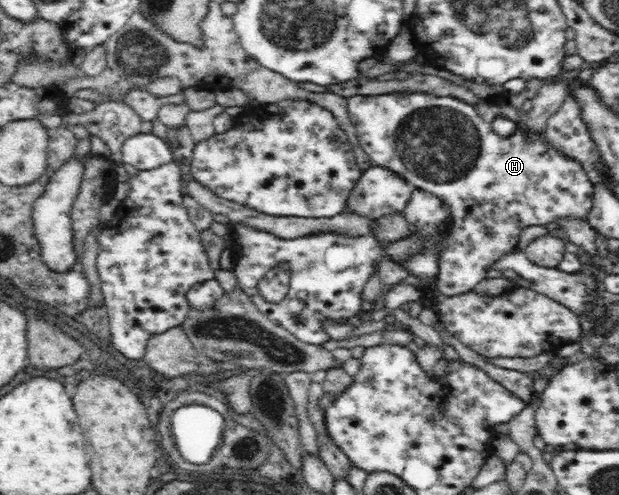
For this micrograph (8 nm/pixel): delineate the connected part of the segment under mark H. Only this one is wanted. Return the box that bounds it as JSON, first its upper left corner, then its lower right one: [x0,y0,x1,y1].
[346,90,594,295]

